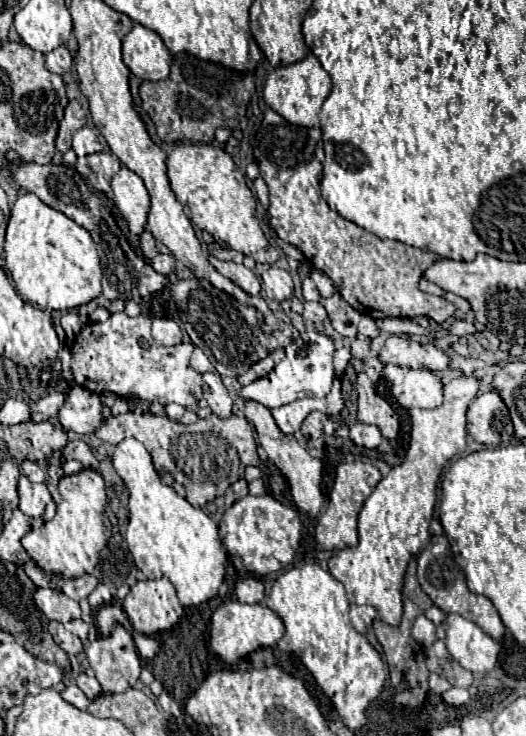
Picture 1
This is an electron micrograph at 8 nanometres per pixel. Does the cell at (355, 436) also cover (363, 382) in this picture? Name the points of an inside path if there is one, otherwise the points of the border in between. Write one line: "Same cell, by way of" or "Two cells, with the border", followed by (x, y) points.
Two cells, with the border (358, 421), (363, 422), (364, 424), (373, 424), (378, 426), (378, 428), (380, 428), (380, 432), (382, 433), (383, 439)

